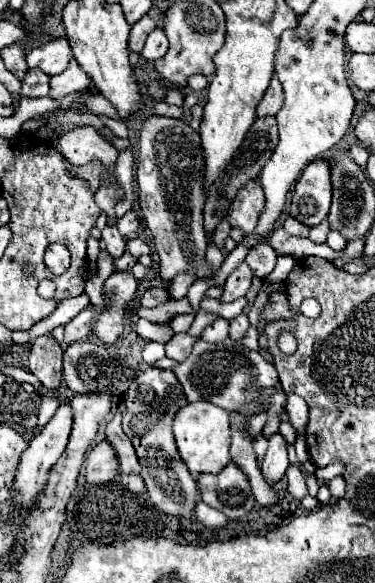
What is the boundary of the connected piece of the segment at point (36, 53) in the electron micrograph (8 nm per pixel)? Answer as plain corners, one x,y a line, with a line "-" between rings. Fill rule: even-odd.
60,38
42,48
34,48
26,56
26,64
28,68
40,68
48,76
56,76
68,68
70,56
72,56
72,50
68,46
68,40

